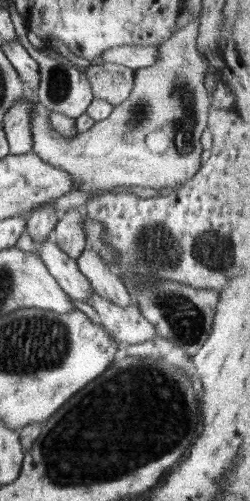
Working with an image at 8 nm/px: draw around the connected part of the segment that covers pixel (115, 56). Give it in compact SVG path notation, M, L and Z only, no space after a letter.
M124 45L107 50L101 57L106 63L124 65L136 71L153 65L159 48L156 45Z

